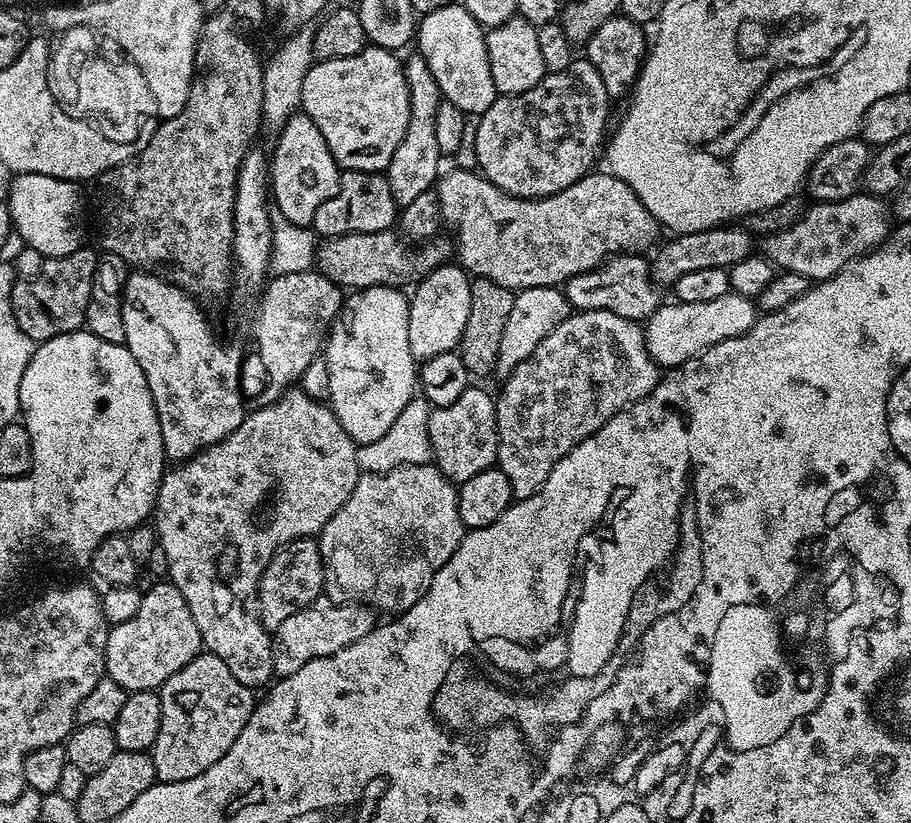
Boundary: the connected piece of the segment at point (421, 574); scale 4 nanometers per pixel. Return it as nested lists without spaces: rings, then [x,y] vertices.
[[[432,462],[427,464],[407,464],[389,472],[363,473],[358,478],[358,482],[354,486],[350,498],[346,498],[346,502],[334,514],[334,518],[330,518],[330,522],[326,522],[324,529],[318,533],[318,543],[320,545],[320,553],[322,554],[322,562],[324,563],[323,595],[327,599],[333,600],[335,604],[367,604],[369,608],[380,614],[383,614],[383,612],[399,614],[410,606],[414,606],[414,602],[418,602],[418,598],[422,598],[422,594],[426,594],[426,590],[430,586],[434,574],[438,574],[438,570],[450,558],[450,554],[454,554],[454,550],[458,550],[458,546],[464,537],[466,529],[462,518],[458,518],[456,489],[457,485],[453,484],[451,480],[446,479],[440,473],[440,469]]]

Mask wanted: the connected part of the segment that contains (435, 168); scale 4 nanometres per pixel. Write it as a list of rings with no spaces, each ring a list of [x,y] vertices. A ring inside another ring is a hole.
[[[413,52],[408,58],[406,56],[403,65],[407,88],[410,90],[410,121],[407,122],[406,134],[402,134],[402,142],[398,142],[398,150],[394,150],[394,158],[390,158],[386,169],[390,190],[400,206],[413,201],[421,192],[431,189],[442,172],[442,157],[434,131],[435,115],[438,114],[438,106],[443,99],[440,87],[430,66],[419,52]]]

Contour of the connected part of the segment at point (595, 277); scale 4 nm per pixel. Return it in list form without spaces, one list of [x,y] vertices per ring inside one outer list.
[[[621,254],[604,261],[600,267],[578,274],[570,278],[563,285],[562,291],[573,309],[585,312],[586,310],[610,310],[610,314],[618,314],[627,320],[637,322],[647,321],[653,316],[657,308],[661,307],[661,289],[652,279],[652,270],[649,261],[640,254]]]

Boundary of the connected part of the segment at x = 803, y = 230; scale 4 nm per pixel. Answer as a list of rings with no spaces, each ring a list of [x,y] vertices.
[[[857,194],[845,200],[825,200],[807,207],[803,218],[788,230],[767,237],[762,252],[777,269],[802,274],[810,282],[829,280],[847,264],[883,244],[893,224],[889,205],[879,196]]]

